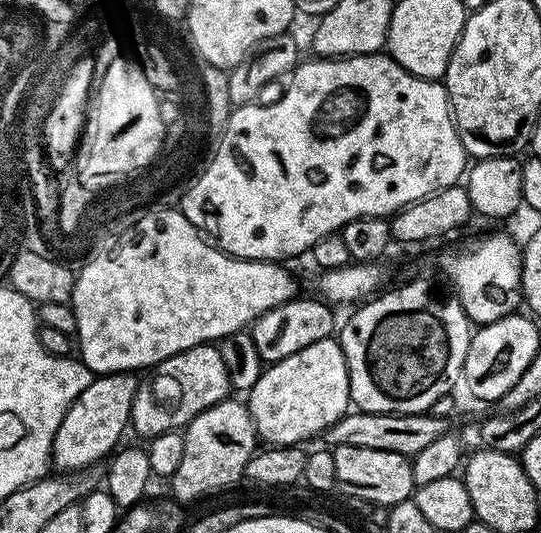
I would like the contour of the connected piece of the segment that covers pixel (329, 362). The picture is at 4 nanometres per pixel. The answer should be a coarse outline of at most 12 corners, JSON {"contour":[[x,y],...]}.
{"contour":[[330,336],[266,365],[247,391],[258,439],[305,444],[350,409]]}

